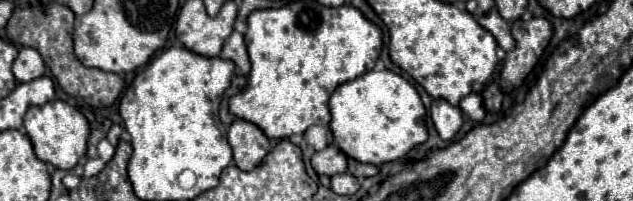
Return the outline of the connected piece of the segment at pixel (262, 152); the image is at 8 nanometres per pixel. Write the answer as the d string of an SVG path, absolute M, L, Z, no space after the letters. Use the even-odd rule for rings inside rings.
M236 119L228 129L228 143L234 151L234 165L244 171L252 171L270 151L268 137L254 125Z

